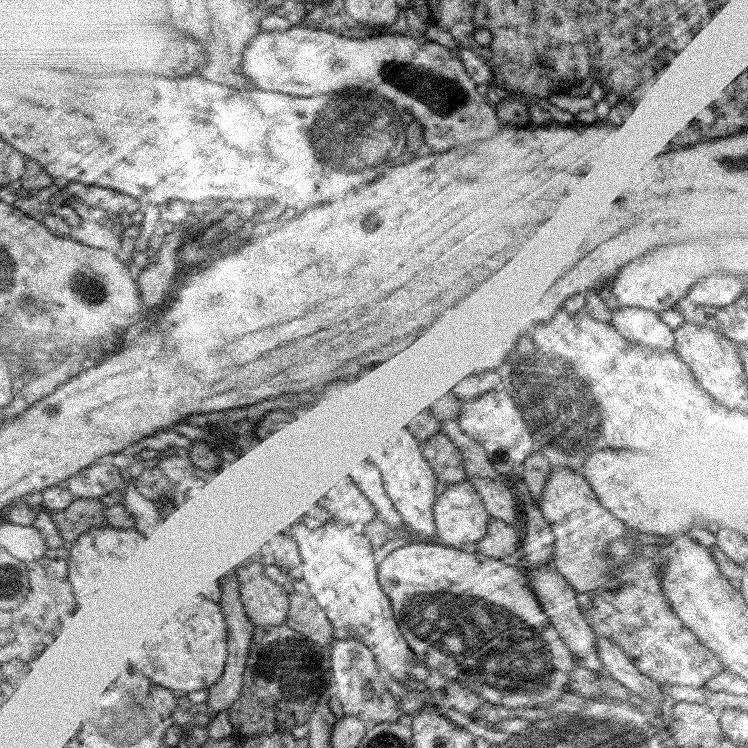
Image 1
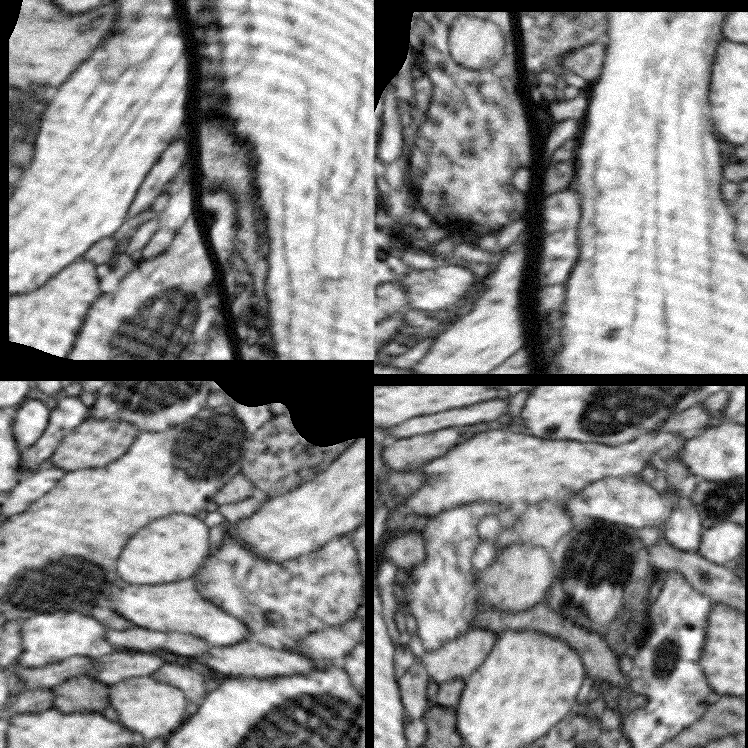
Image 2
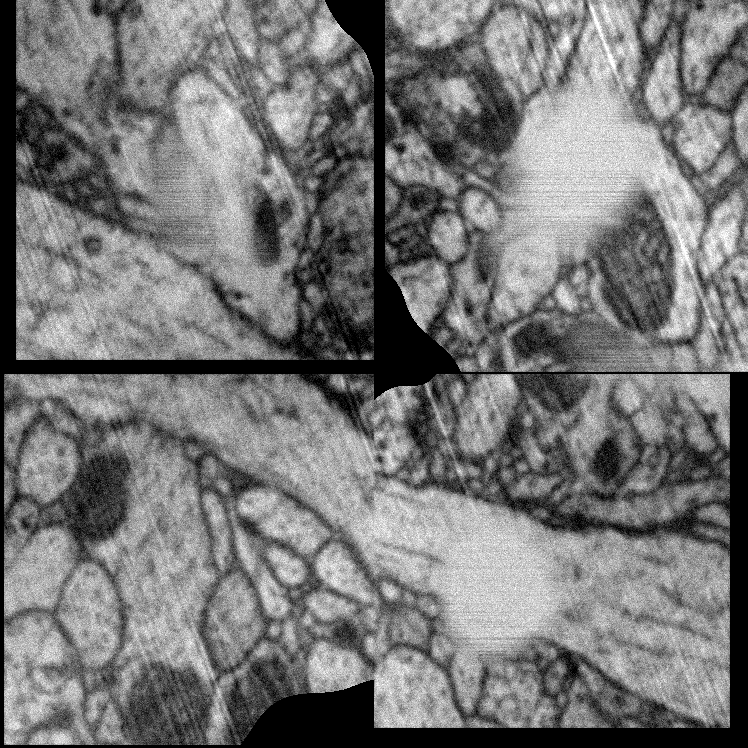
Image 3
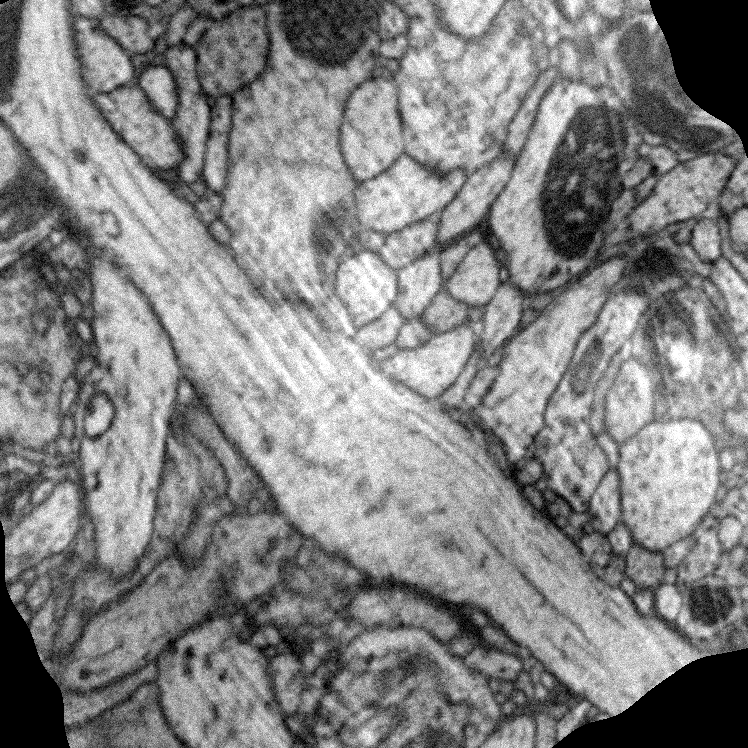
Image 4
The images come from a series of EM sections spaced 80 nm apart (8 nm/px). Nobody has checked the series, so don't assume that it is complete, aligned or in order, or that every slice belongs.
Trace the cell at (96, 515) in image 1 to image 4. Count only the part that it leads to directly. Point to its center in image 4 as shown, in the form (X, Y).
(646, 569)

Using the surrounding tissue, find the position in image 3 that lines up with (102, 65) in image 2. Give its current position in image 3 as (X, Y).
(113, 65)

